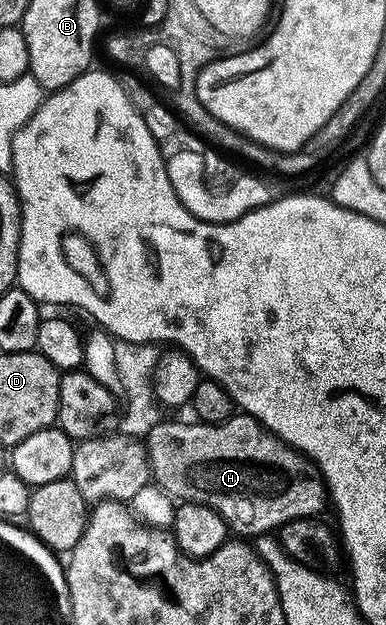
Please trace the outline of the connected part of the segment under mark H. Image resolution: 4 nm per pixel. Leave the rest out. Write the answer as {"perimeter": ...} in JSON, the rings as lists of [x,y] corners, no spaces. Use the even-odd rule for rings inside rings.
{"perimeter":[[[235,414],[222,424],[200,422],[193,426],[181,425],[174,418],[165,418],[144,437],[143,452],[147,457],[147,468],[153,471],[153,484],[174,501],[202,504],[217,512],[241,538],[264,536],[292,520],[320,517],[325,504],[327,508],[325,480],[316,464],[290,444],[284,444],[274,432],[268,432],[254,416]]]}

